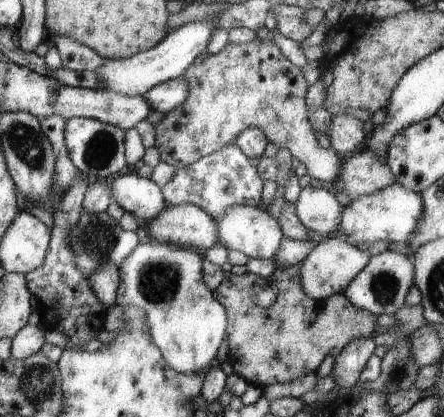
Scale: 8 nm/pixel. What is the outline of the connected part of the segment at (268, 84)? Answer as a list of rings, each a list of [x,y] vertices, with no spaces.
[[[258,38],[239,44],[228,42],[215,54],[209,54],[205,50],[197,56],[195,62],[189,64],[183,76],[189,85],[185,102],[164,113],[161,122],[154,124],[154,147],[158,150],[161,161],[176,169],[188,167],[204,156],[235,144],[238,137],[248,128],[258,128],[266,134],[268,142],[275,144],[278,149],[288,150],[297,163],[305,164],[307,174],[311,178],[321,182],[333,182],[336,179],[343,158],[333,148],[322,147],[315,138],[314,128],[307,122],[310,118],[307,118],[305,106],[307,82],[303,78],[303,72],[283,56],[283,52],[273,40]]]

